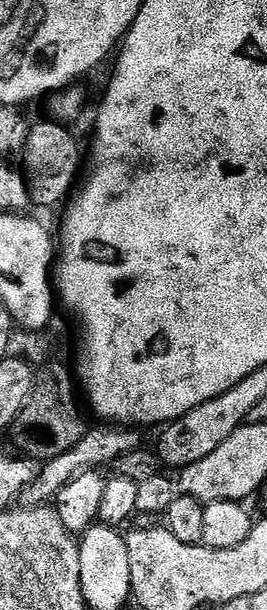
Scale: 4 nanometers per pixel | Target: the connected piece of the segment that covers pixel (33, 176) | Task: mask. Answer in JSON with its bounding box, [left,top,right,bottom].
[20,121,84,208]

